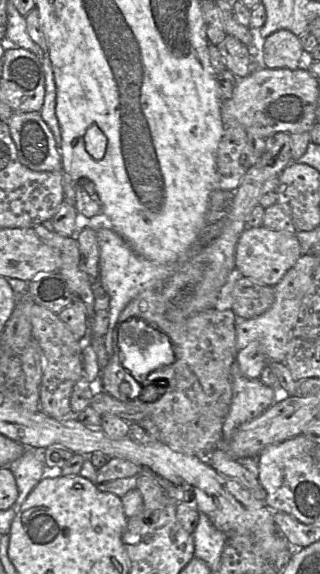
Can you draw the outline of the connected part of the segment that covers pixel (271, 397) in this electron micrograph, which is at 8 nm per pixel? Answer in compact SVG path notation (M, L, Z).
M235 362L231 367L231 385L233 396L228 415L223 420L223 438L229 440L235 429L241 424L257 418L276 403L275 389L265 386L259 379L248 379Z

